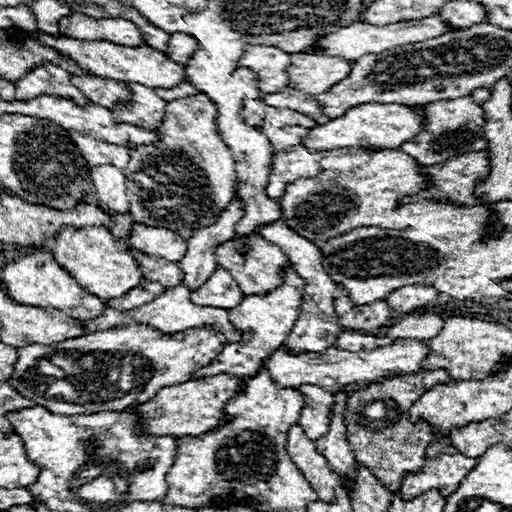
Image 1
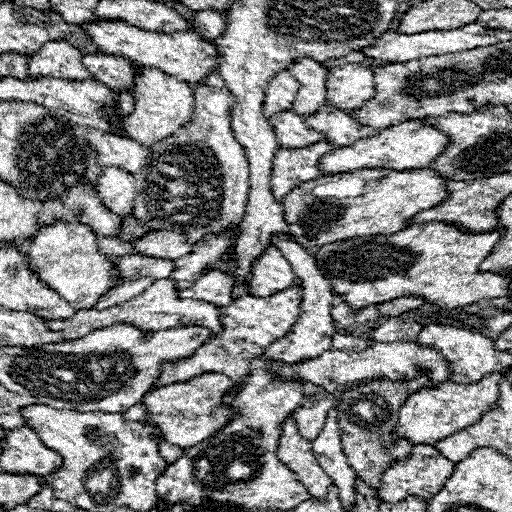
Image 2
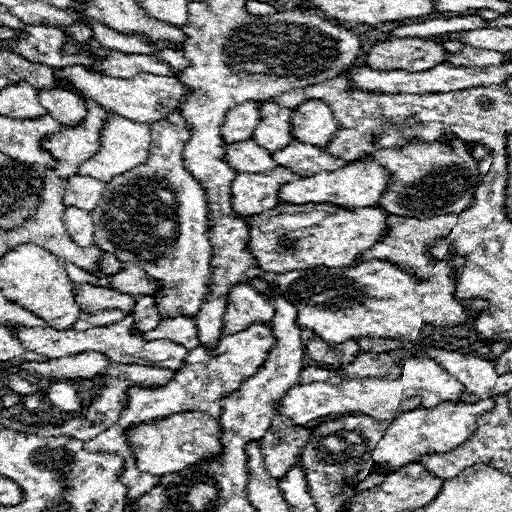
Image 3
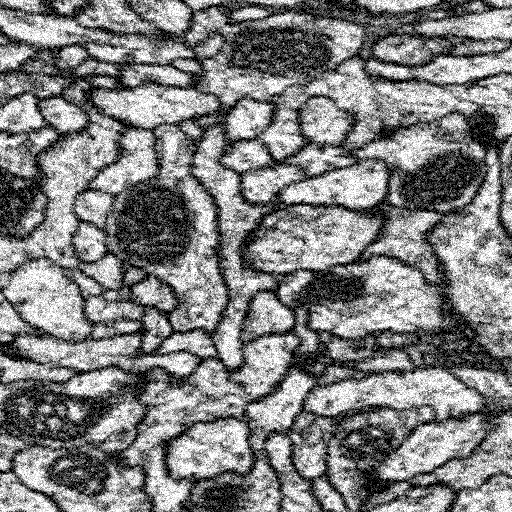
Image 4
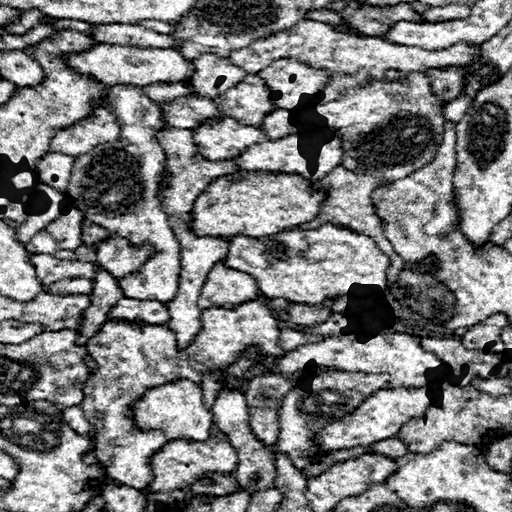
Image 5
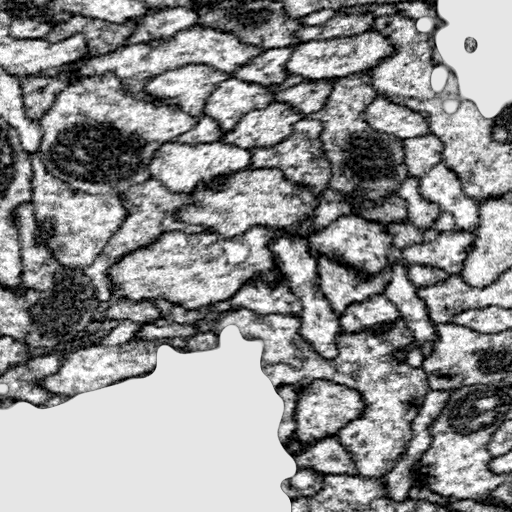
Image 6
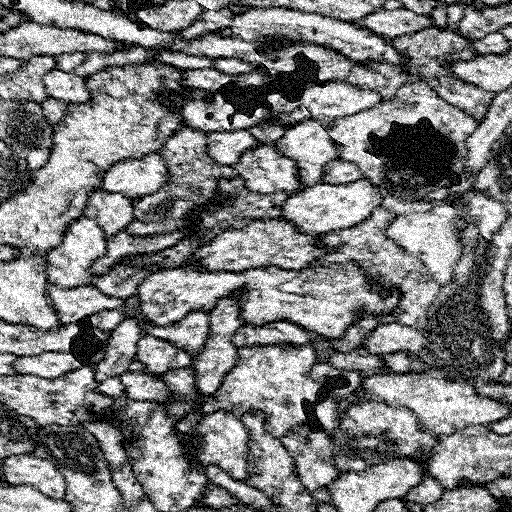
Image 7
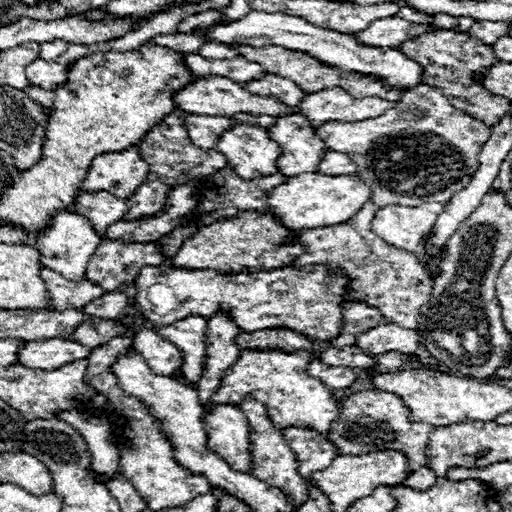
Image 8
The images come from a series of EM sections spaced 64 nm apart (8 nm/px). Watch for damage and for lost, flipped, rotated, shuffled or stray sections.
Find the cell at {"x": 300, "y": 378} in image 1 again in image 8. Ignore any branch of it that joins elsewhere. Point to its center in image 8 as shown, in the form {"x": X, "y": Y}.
{"x": 442, "y": 400}

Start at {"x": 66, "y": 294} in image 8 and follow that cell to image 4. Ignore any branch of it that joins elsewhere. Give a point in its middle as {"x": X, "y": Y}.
{"x": 96, "y": 310}

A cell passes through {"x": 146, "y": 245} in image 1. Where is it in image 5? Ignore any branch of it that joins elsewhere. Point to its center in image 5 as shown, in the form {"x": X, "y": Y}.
{"x": 118, "y": 257}

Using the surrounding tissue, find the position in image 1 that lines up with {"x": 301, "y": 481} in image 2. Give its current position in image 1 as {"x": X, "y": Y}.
{"x": 309, "y": 482}

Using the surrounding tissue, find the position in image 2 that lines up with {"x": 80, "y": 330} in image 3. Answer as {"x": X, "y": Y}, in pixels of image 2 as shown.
{"x": 102, "y": 308}

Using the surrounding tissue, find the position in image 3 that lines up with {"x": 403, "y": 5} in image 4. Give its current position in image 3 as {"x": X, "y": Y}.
{"x": 405, "y": 12}

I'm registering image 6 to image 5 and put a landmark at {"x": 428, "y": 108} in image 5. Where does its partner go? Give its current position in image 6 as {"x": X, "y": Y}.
{"x": 55, "y": 127}

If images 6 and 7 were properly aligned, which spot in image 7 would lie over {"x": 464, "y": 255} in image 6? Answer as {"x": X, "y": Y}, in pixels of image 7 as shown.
{"x": 65, "y": 306}

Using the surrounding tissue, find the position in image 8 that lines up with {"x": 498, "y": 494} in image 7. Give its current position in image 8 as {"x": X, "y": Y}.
{"x": 493, "y": 483}

